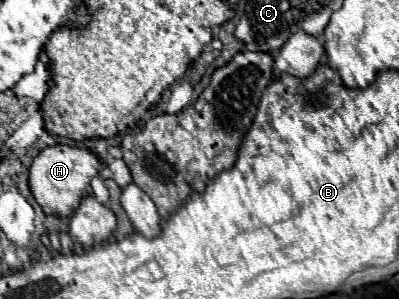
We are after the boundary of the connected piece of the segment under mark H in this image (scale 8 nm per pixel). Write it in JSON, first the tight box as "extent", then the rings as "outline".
{"extent":[28,144,102,218],"outline":[[[66,144],[48,146],[32,162],[30,174],[28,174],[28,186],[34,200],[40,204],[46,216],[70,218],[80,206],[80,200],[92,194],[90,180],[100,176],[100,168],[102,168],[100,160],[88,150],[66,146]]]}

